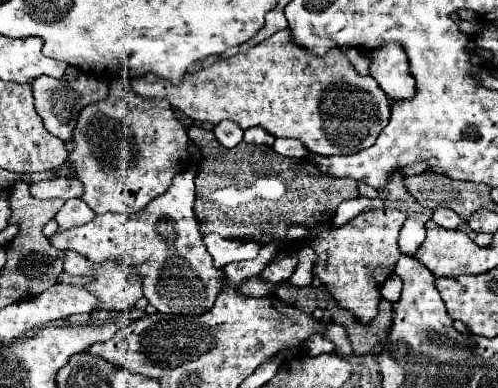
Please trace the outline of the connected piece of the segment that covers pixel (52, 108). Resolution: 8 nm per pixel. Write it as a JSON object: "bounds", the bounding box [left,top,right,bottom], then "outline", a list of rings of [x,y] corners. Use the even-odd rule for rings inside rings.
{"bounds":[32,73,108,141],"outline":[[[80,73],[80,77],[68,77],[66,75],[66,83],[64,79],[54,79],[54,77],[36,77],[32,81],[32,91],[34,91],[34,101],[36,101],[36,111],[38,115],[42,117],[44,121],[44,127],[56,135],[58,139],[62,141],[70,141],[72,137],[72,129],[76,125],[76,119],[78,119],[78,113],[80,109],[84,109],[86,105],[94,103],[94,101],[100,101],[100,99],[106,99],[108,97],[108,81],[102,79],[102,77],[94,77],[94,75],[86,75]]]}

